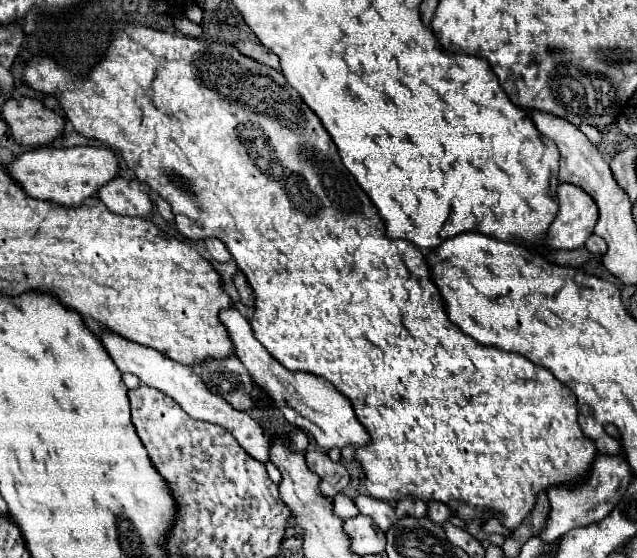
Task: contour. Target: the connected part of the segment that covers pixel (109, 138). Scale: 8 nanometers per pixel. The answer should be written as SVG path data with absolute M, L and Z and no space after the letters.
M114 24L114 40L106 52L106 58L92 68L88 77L76 77L58 66L54 60L36 56L24 68L24 80L34 90L56 94L76 132L86 138L98 138L100 142L114 148L128 164L128 168L134 170L138 180L172 206L176 228L186 238L204 240L208 236L216 236L226 242L230 254L234 256L238 268L246 274L256 296L256 312L250 320L254 336L288 370L310 372L332 382L336 390L340 390L352 402L358 420L372 436L368 446L356 448L356 460L366 472L366 488L372 498L402 500L406 496L418 496L426 502L440 500L448 504L462 520L498 512L498 520L514 530L520 526L526 514L530 514L538 490L566 482L572 484L586 476L596 450L594 442L588 442L578 426L578 408L572 390L552 378L546 368L534 366L520 354L482 346L450 322L442 296L432 282L426 256L410 242L394 242L384 236L384 224L374 204L342 164L336 144L324 130L320 118L304 104L300 94L288 86L280 70L244 56L230 42L206 42L202 38L158 32L138 24Z

